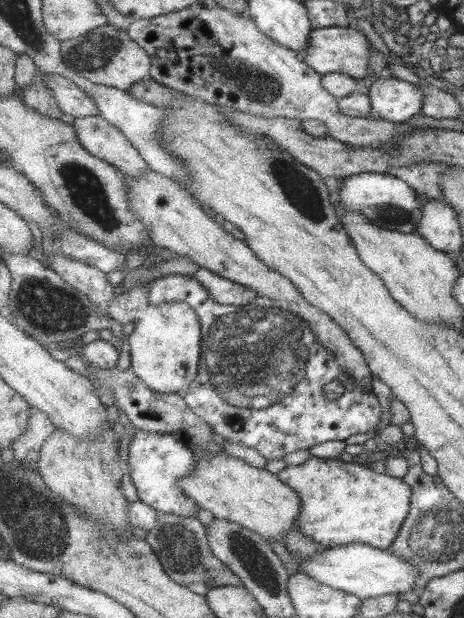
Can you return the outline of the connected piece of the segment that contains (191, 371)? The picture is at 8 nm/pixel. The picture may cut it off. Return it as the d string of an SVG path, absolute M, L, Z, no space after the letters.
M186 302L146 307L129 335L131 369L156 392L168 394L189 387L199 373L202 356L202 323L197 310Z

